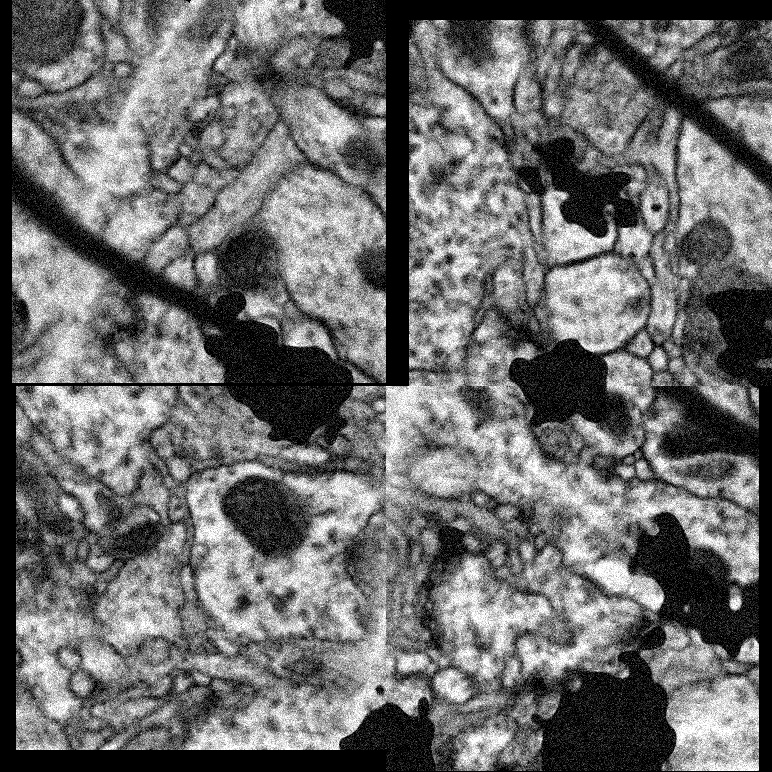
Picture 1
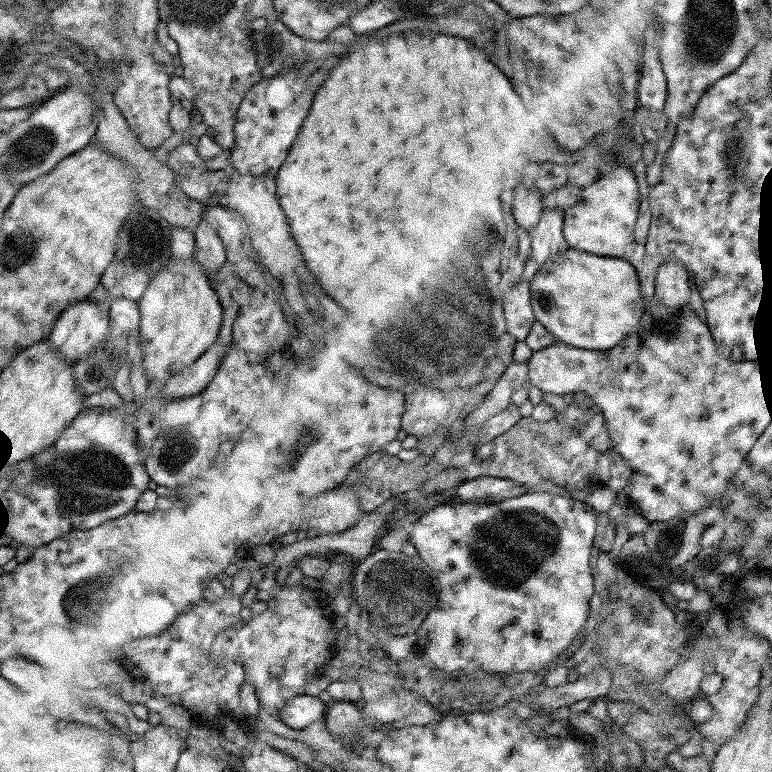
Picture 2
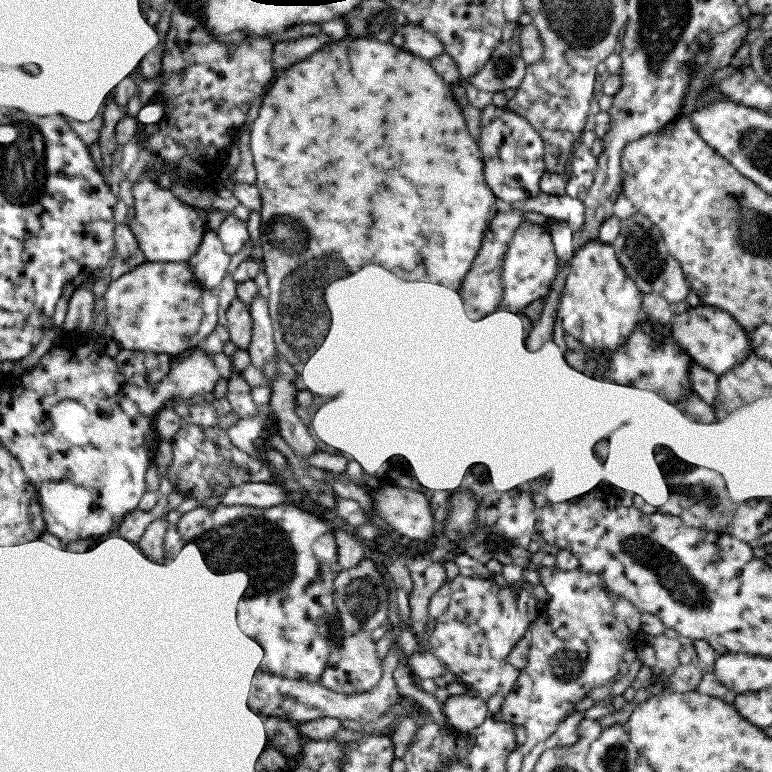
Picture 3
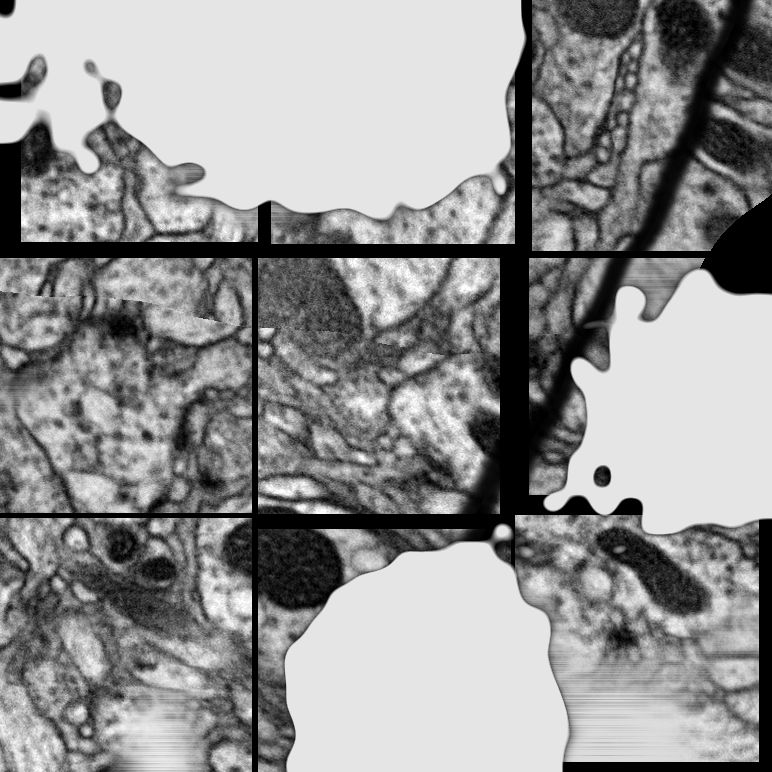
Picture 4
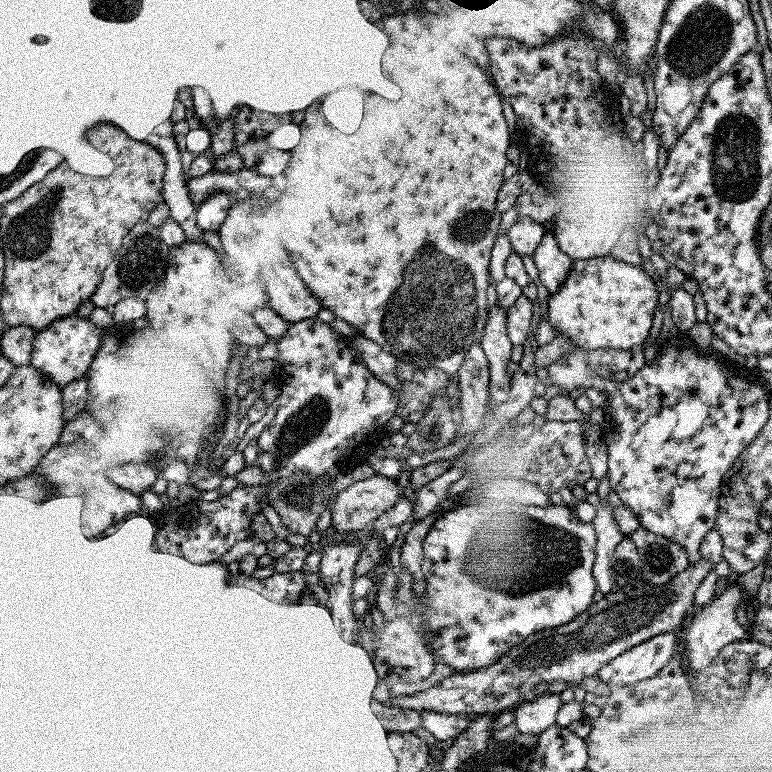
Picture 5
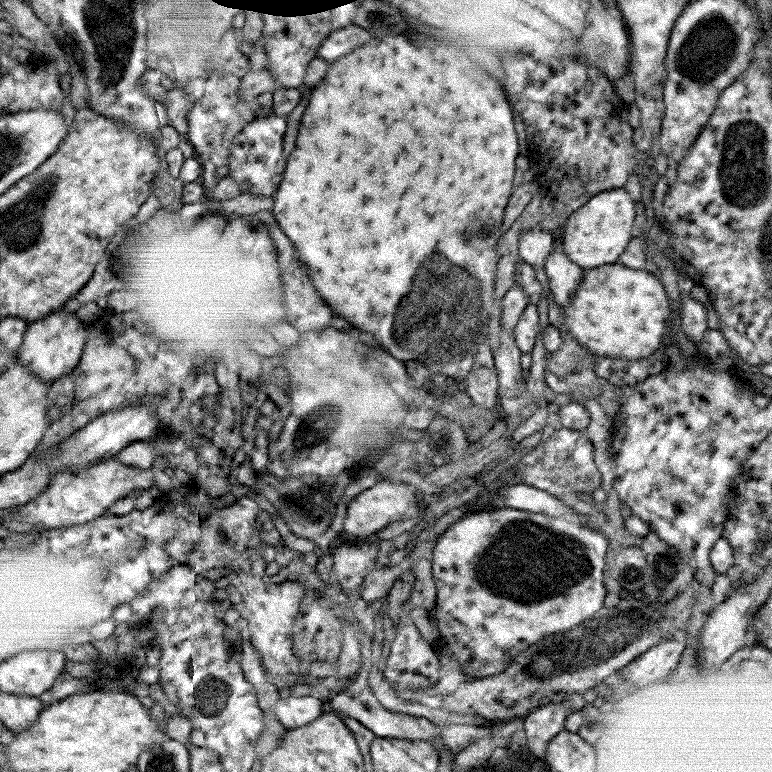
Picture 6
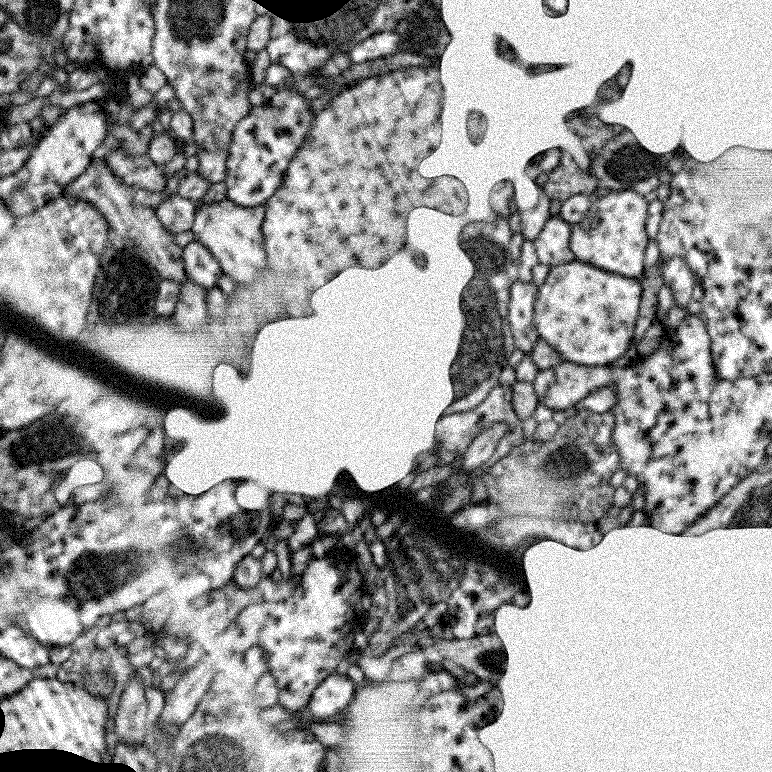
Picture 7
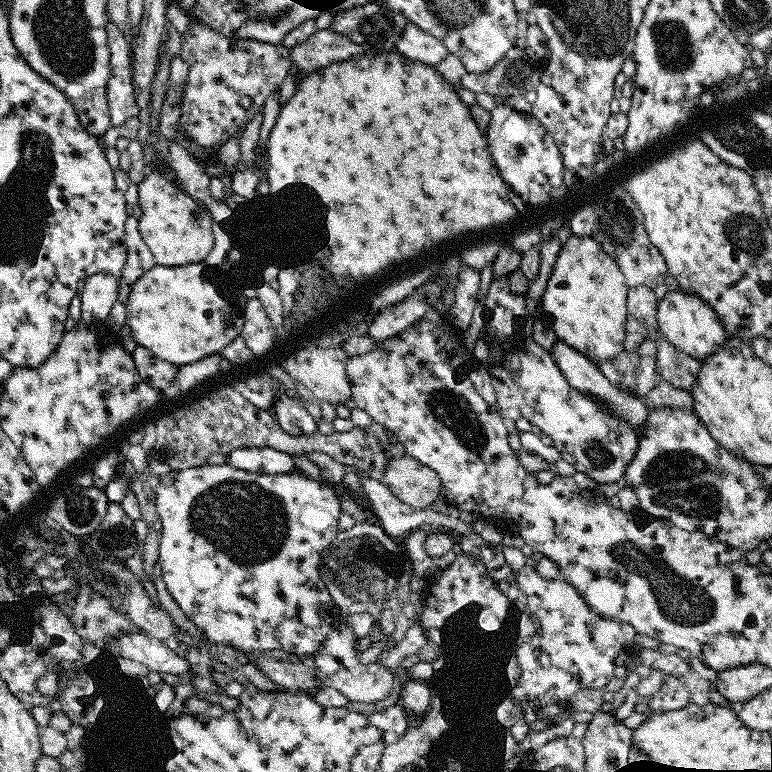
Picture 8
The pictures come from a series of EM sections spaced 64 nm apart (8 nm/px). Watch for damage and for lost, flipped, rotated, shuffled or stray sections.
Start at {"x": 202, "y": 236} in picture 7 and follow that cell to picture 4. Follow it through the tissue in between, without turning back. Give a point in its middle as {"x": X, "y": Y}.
{"x": 470, "y": 276}

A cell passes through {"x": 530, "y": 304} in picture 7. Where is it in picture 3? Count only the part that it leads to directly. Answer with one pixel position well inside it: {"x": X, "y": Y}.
{"x": 240, "y": 324}

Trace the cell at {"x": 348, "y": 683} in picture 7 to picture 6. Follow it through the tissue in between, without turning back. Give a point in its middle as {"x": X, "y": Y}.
{"x": 291, "y": 712}

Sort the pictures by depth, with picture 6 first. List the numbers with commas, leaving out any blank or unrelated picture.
6, 5, 3, 4, 8, 2, 1, 7

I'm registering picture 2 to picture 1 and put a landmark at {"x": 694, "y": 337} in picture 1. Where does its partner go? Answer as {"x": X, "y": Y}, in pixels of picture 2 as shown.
{"x": 485, "y": 331}

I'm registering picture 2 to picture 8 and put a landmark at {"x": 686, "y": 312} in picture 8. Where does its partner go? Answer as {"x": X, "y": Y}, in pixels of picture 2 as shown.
{"x": 82, "y": 323}

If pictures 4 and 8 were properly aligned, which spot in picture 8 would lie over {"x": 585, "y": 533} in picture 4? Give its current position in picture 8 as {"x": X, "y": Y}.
{"x": 599, "y": 544}

